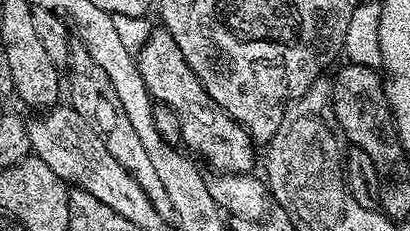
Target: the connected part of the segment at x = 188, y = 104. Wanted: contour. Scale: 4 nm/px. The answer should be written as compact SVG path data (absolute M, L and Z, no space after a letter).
M152 29L149 40L139 50L137 61L141 80L145 80L145 88L151 93L152 99L161 105L168 105L176 114L177 120L180 121L179 138L192 155L200 159L203 157L215 172L246 174L252 169L256 147L250 134L240 122L234 122L208 96L201 80L197 80L193 68L189 68L185 56L181 56L181 48L177 48L168 30Z

